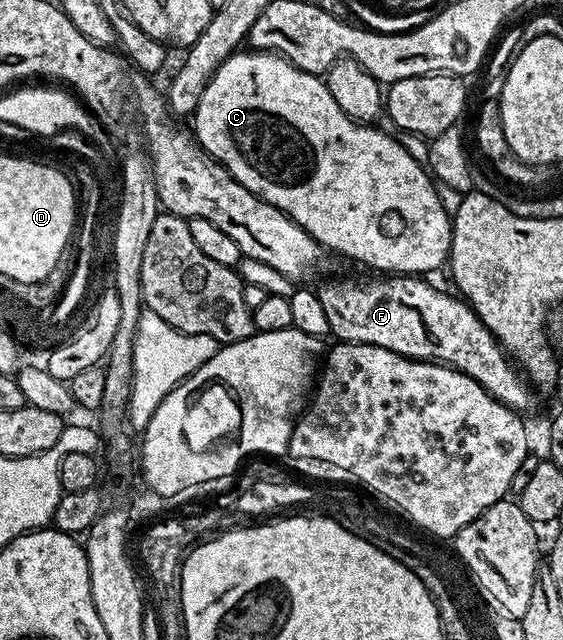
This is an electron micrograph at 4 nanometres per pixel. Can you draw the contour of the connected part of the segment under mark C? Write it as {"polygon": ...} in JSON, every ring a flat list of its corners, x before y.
{"polygon":[[244,53,231,54,202,92,194,111,194,137,200,149,225,166,242,188,289,214,329,251,337,250,356,262,365,262,376,269,373,271,395,272,400,276,424,276,427,270,445,265,450,249,446,237,450,215,435,197,411,198,411,194,431,195,434,190,429,175,420,174,417,155,397,142,391,133,348,118,345,107,336,103,323,77,302,72,279,54]]}

